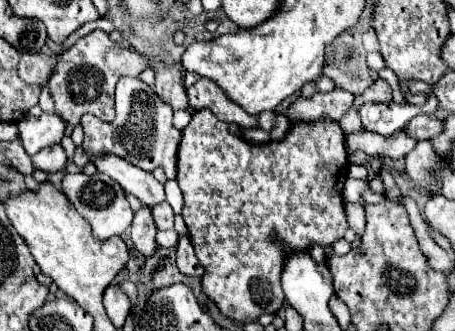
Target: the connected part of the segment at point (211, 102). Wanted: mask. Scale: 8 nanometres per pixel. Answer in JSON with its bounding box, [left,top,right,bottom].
[186,78,256,128]

